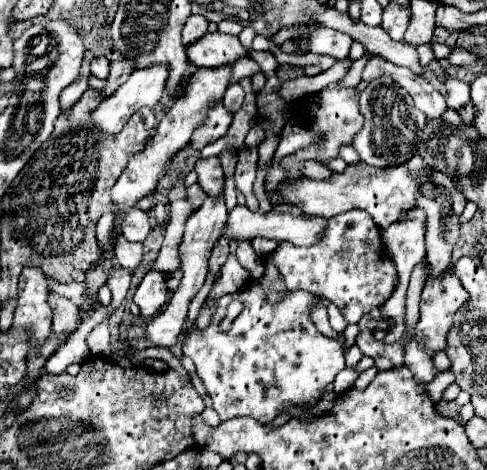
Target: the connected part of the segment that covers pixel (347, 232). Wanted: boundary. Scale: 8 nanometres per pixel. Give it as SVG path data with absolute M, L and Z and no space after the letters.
M349 210L345 214L339 214L339 220L329 220L323 238L309 248L295 248L293 244L279 244L277 250L273 252L275 266L281 272L281 282L271 286L271 302L279 302L279 296L285 292L293 290L307 290L319 298L329 298L343 314L343 318L349 324L359 324L361 316L365 316L371 308L381 308L391 294L395 292L399 284L399 274L397 268L391 260L391 254L383 250L381 234L377 224L371 220L371 216L363 210Z

